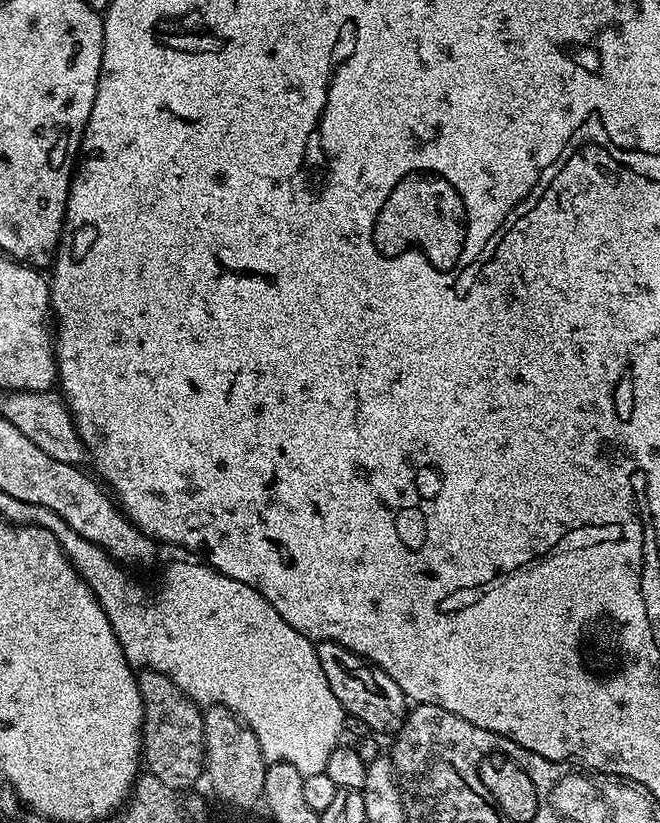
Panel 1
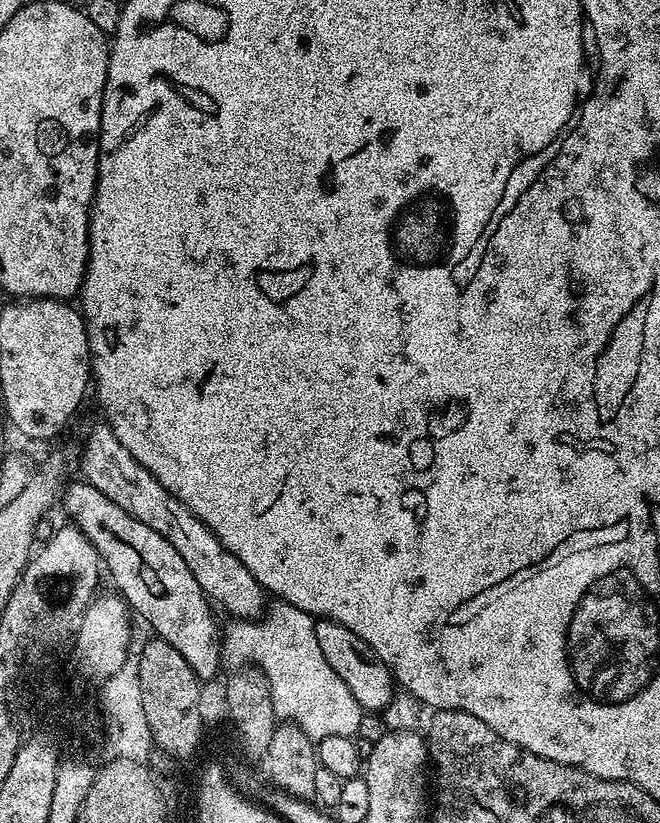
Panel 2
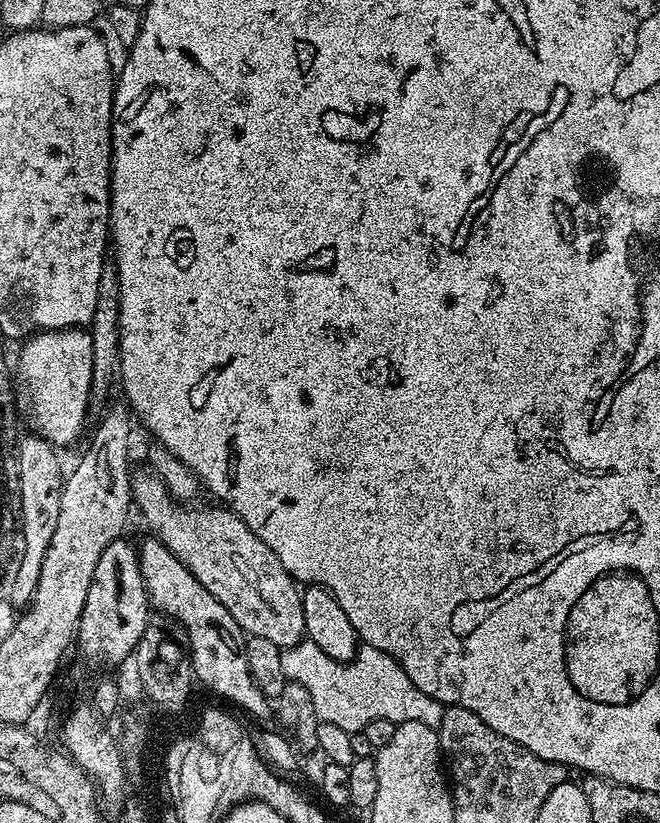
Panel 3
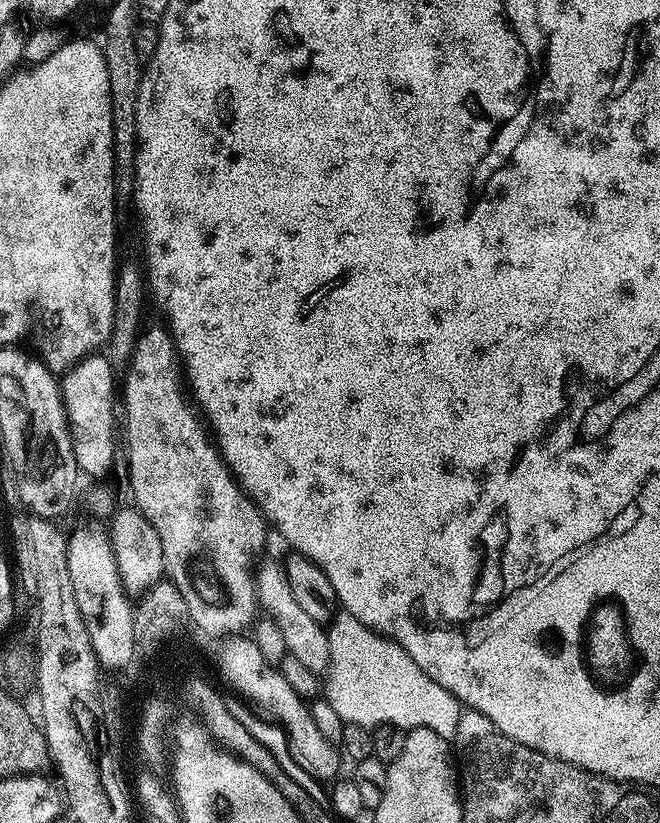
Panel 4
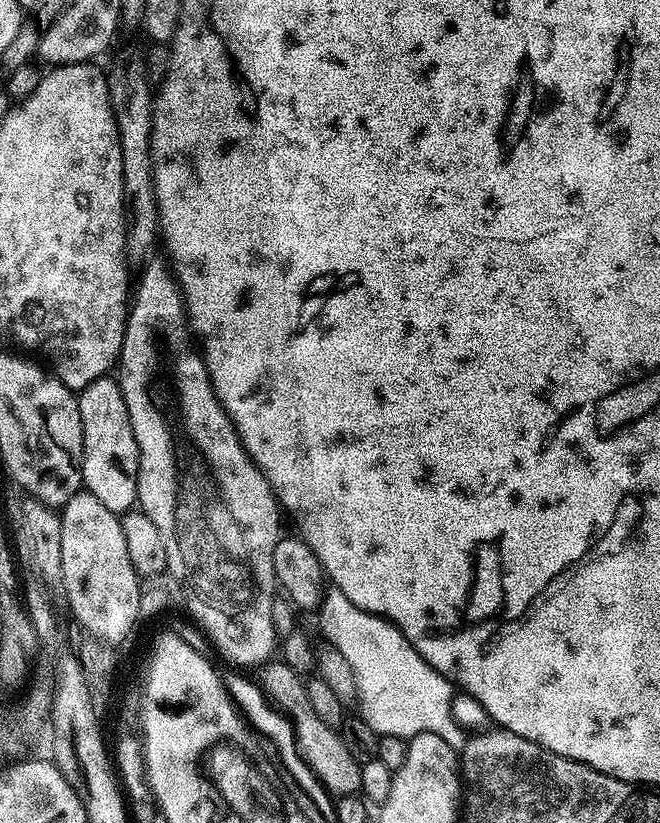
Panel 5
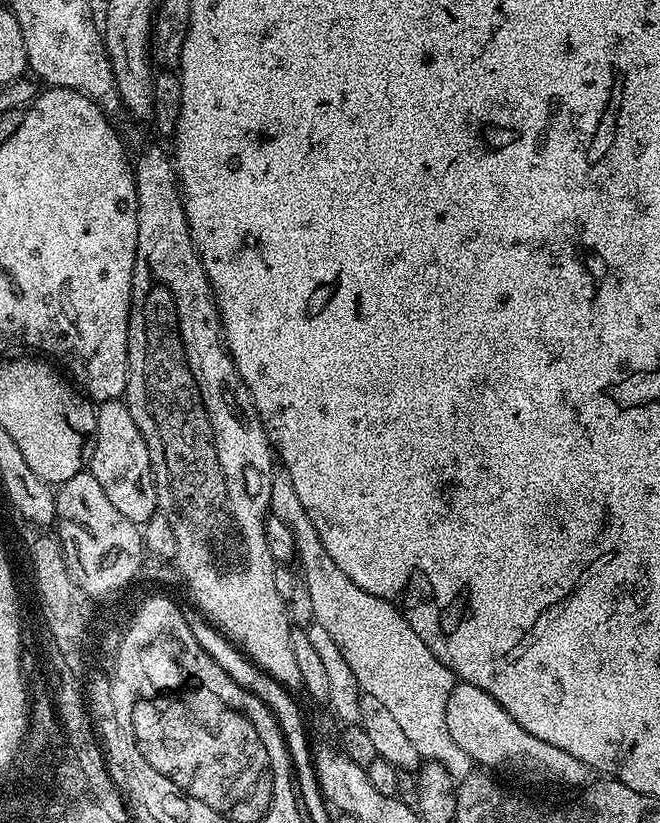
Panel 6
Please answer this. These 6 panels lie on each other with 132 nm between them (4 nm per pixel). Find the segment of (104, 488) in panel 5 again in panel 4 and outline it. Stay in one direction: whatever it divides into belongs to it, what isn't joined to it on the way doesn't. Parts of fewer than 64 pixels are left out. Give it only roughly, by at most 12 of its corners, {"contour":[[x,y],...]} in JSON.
{"contour":[[107,355],[59,381],[74,458],[86,477],[114,456],[118,400]]}

